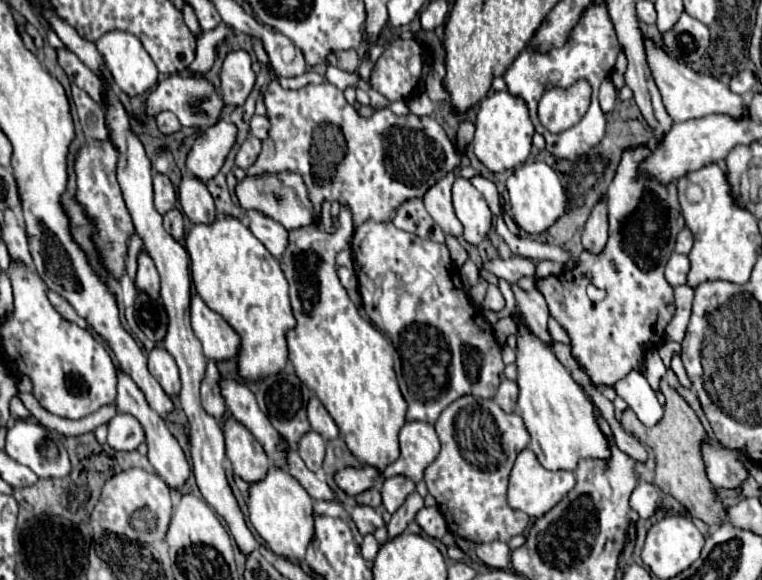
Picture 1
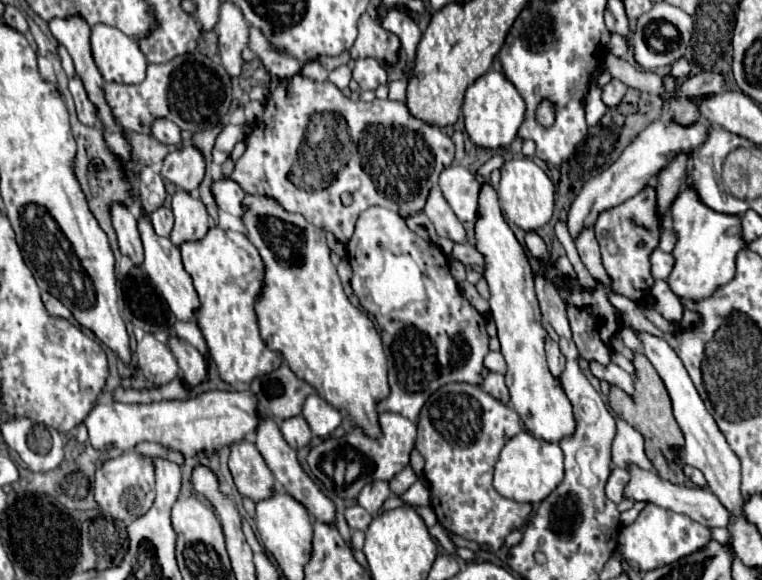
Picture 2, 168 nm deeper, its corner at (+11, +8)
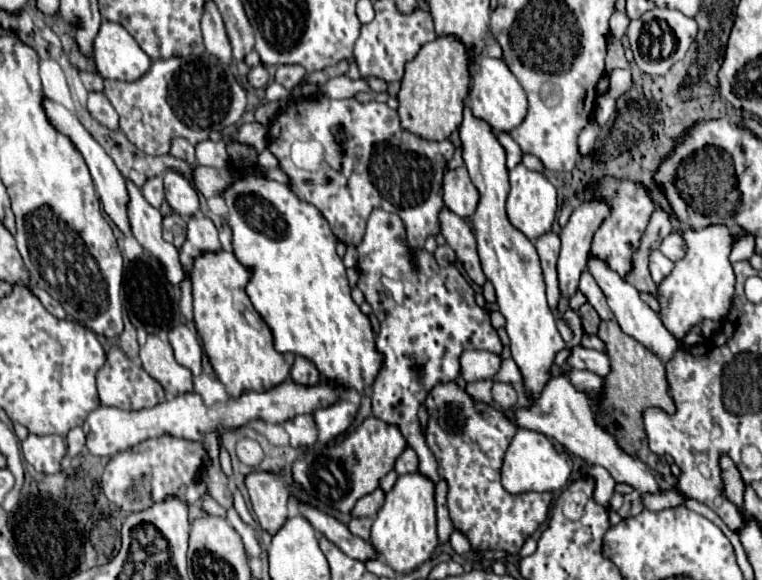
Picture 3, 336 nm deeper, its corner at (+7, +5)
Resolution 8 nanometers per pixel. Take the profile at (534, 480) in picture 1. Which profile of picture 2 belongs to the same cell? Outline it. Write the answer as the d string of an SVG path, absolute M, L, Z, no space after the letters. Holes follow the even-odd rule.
M523 430L503 446L499 460L495 464L493 486L501 496L509 500L537 504L545 500L561 480L563 480L563 454L559 444L541 442L539 438L533 438L533 434Z

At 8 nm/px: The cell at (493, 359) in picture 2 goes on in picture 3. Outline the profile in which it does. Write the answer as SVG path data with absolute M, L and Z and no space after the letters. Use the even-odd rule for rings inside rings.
M465 351L461 355L461 375L467 383L491 379L501 367L501 355L489 351Z

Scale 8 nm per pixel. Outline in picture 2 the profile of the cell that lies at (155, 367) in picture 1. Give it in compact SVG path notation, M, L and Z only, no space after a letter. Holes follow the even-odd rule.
M153 334L143 336L143 340L137 344L135 356L139 370L145 374L147 380L157 386L171 382L179 374L179 366L173 352Z

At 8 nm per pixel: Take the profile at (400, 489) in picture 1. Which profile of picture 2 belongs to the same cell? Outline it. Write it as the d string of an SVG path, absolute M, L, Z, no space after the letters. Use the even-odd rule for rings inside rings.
M375 480L371 484L367 484L359 498L357 498L357 504L363 506L365 510L369 510L369 514L377 514L381 508L383 508L383 502L389 498L391 490L389 490L389 484L387 482L381 482L381 480Z

